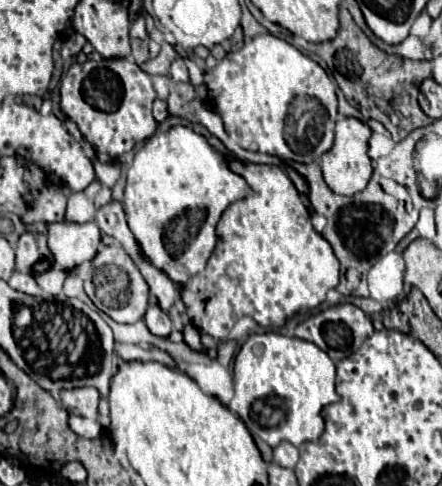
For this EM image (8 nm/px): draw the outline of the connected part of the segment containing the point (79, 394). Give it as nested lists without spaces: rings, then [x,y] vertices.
[[[77,387],[77,389],[63,389],[59,395],[61,407],[69,413],[79,413],[81,417],[87,417],[91,421],[97,421],[97,403],[99,403],[99,391],[95,387]]]

